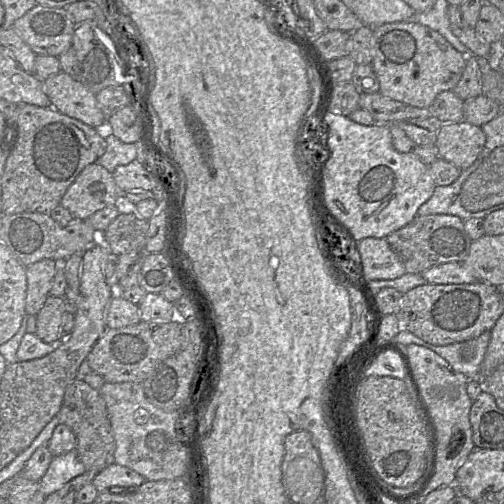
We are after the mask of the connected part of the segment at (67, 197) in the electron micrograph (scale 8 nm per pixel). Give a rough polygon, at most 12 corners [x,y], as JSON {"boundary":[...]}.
{"boundary":[[92,163],[60,204],[74,219],[115,206],[113,173]]}

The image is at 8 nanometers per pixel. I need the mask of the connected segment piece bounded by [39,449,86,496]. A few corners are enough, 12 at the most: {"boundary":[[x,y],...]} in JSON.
{"boundary":[[75,449],[54,456],[39,481],[48,496],[85,471]]}

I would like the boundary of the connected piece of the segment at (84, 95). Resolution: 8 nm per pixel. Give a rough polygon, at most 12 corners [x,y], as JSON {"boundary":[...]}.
{"boundary":[[59,71],[42,80],[50,105],[91,127],[107,119],[96,95]]}

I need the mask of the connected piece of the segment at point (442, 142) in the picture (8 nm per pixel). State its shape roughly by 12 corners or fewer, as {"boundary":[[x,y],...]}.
{"boundary":[[462,120],[439,124],[440,158],[464,170],[485,143],[482,128]]}

